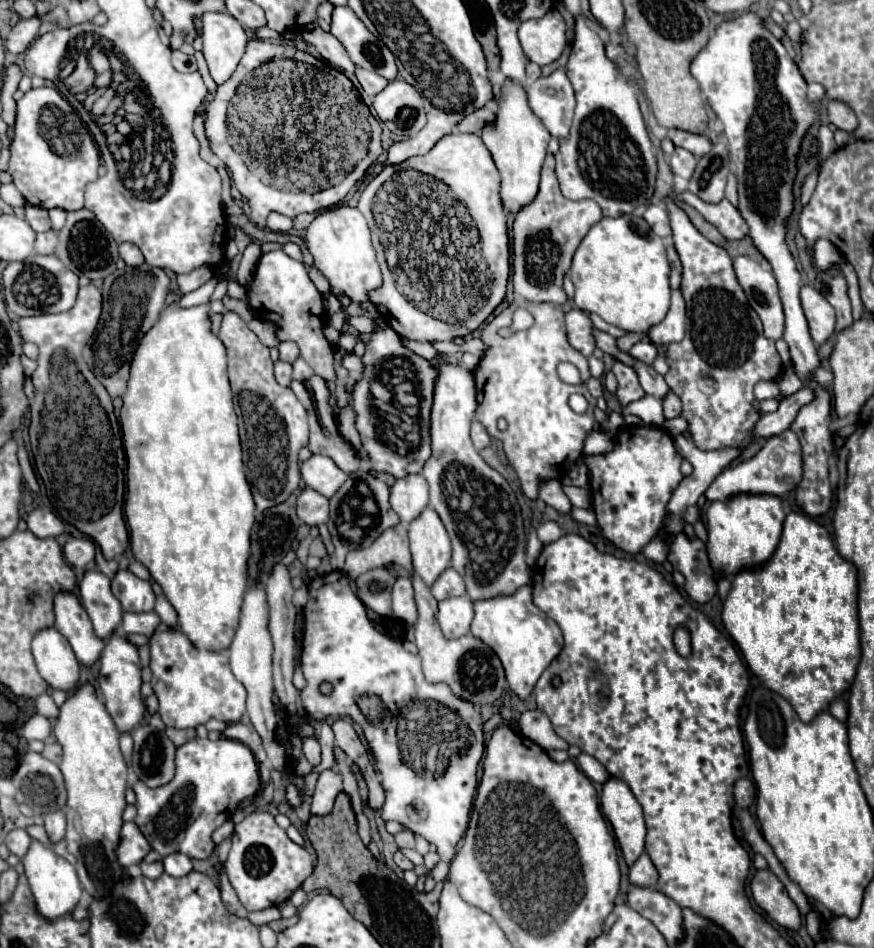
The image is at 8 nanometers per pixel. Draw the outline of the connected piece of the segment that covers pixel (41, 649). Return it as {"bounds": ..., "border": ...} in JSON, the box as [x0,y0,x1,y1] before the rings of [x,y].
{"bounds":[32,628,80,692],"border":[[[56,628],[40,630],[34,636],[32,654],[40,676],[50,684],[50,688],[74,692],[80,686],[80,664],[70,644]]]}

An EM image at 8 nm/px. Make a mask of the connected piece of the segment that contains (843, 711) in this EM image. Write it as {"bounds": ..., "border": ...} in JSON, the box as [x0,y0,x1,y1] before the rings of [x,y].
{"bounds":[828,696,848,722],"border":[[[840,696],[840,698],[836,698],[830,706],[828,706],[828,712],[834,716],[834,718],[838,718],[840,722],[846,722],[846,716],[848,716],[848,704],[846,704],[846,700]]]}

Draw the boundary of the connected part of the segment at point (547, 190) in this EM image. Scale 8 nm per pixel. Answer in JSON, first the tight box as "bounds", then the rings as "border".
{"bounds":[512,154,602,304],"border":[[[546,154],[542,166],[540,190],[528,206],[516,212],[516,220],[512,224],[512,284],[514,292],[530,302],[554,302],[564,304],[566,292],[562,288],[562,280],[566,270],[570,268],[574,250],[590,230],[594,222],[602,218],[600,206],[594,200],[578,200],[572,202],[562,196],[556,172],[554,172],[554,156]]]}

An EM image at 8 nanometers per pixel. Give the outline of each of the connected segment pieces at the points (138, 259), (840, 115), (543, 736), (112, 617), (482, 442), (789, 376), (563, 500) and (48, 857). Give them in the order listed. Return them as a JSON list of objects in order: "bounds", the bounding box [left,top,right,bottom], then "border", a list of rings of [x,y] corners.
[{"bounds":[120,242,144,266],"border":[[[128,242],[120,244],[120,258],[122,258],[128,266],[140,266],[140,264],[144,264],[142,252],[140,252],[134,244],[128,244]]]},{"bounds":[828,102,858,132],"border":[[[830,102],[828,104],[828,116],[830,116],[830,122],[836,126],[836,128],[840,128],[840,130],[844,130],[844,132],[854,132],[856,128],[858,128],[858,118],[856,118],[856,114],[846,106],[846,104],[842,104],[842,102]]]},{"bounds":[520,710,568,750],"border":[[[526,710],[520,716],[520,724],[522,734],[534,740],[544,750],[568,750],[568,742],[554,734],[552,722],[550,718],[546,718],[546,714],[542,714],[542,710]]]},{"bounds":[78,570,122,638],"border":[[[86,570],[78,590],[80,602],[94,624],[96,636],[108,638],[122,622],[122,606],[110,590],[110,578],[100,570]]]},{"bounds":[472,420,490,450],"border":[[[478,420],[472,422],[472,442],[474,442],[476,450],[482,450],[482,448],[490,446],[490,436],[488,436],[486,428]]]},{"bounds":[778,366,802,396],"border":[[[786,366],[782,370],[782,374],[778,376],[778,386],[780,386],[782,396],[792,396],[794,392],[798,392],[802,388],[802,380],[794,374],[794,370],[790,366]]]},{"bounds":[540,480,572,512],"border":[[[548,480],[540,486],[540,500],[544,500],[548,506],[556,508],[558,512],[570,512],[572,504],[562,492],[562,486],[558,480]]]},{"bounds":[22,840,82,920],"border":[[[32,840],[26,856],[22,858],[22,864],[26,868],[26,876],[38,906],[38,912],[48,918],[48,920],[56,920],[64,914],[70,914],[74,910],[74,906],[78,904],[80,896],[82,896],[82,886],[78,882],[76,870],[70,862],[66,862],[64,858],[60,858],[50,846],[44,846],[38,840]]]}]

